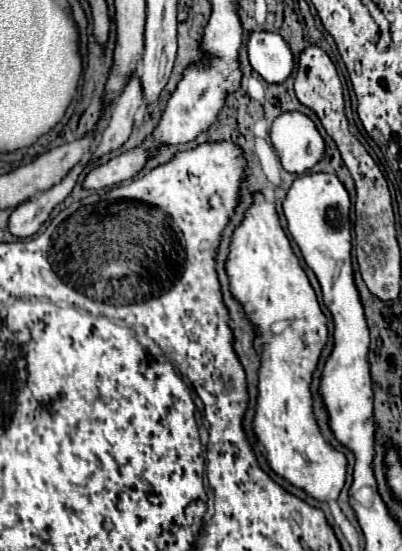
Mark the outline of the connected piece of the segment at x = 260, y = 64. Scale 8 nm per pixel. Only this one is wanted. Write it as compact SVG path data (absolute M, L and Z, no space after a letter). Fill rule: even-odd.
M250 32L248 60L250 66L270 84L284 82L292 72L292 52L282 36L274 32Z

